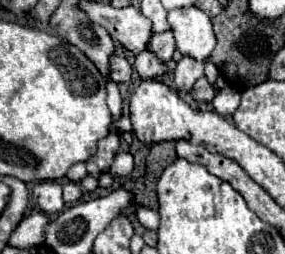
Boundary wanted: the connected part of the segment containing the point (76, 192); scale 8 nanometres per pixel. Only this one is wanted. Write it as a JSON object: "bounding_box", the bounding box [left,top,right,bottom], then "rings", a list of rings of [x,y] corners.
{"bounding_box":[64,183,82,203],"rings":[[[66,183],[64,185],[64,201],[66,203],[76,203],[82,197],[82,191],[76,183]]]}

